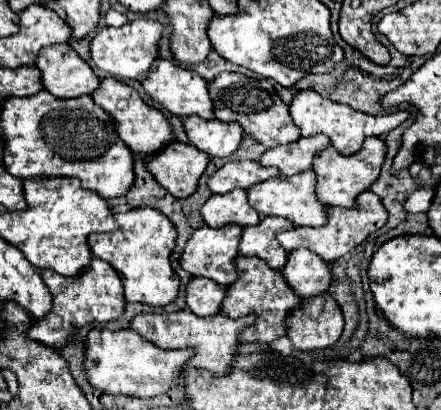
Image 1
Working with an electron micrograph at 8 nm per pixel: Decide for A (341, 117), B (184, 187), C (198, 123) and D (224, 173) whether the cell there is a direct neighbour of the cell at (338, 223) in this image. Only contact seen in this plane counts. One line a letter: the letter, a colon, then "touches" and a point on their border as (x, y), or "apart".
A: apart
B: apart
C: apart
D: apart

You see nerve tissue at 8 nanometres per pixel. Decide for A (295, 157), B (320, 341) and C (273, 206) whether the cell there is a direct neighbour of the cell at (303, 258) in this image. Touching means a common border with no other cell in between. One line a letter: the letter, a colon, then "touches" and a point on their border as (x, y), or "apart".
A: apart
B: touches (315, 296)
C: apart

